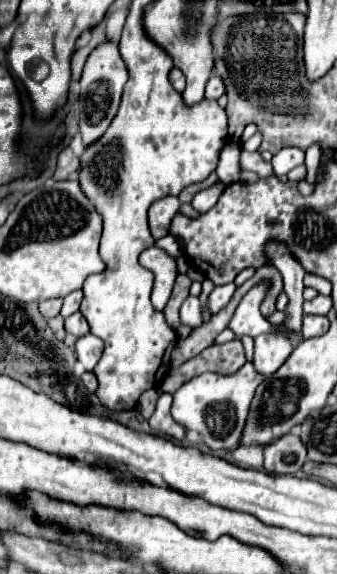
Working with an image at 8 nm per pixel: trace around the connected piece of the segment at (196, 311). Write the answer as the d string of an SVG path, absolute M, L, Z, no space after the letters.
M188 296L180 308L180 322L186 326L200 326L202 314L200 314L200 302L196 296Z

